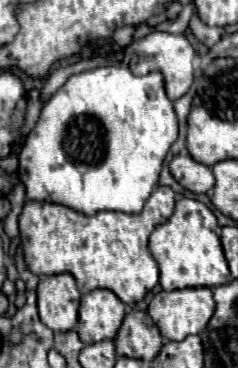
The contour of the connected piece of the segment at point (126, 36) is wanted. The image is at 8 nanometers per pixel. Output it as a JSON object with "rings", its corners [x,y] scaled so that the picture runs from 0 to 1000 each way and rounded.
{"rings":[[[517,71],[517,76],[500,76],[500,82],[475,92],[483,120],[508,125],[508,130],[525,130],[534,120],[550,120],[550,98],[559,98],[559,87],[567,87],[559,71]]]}

